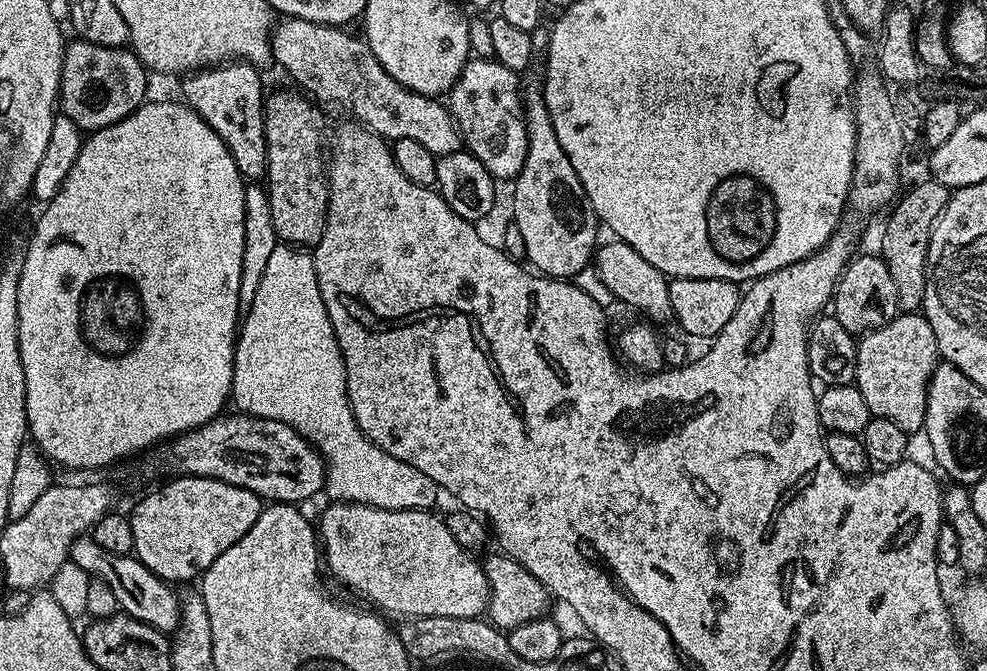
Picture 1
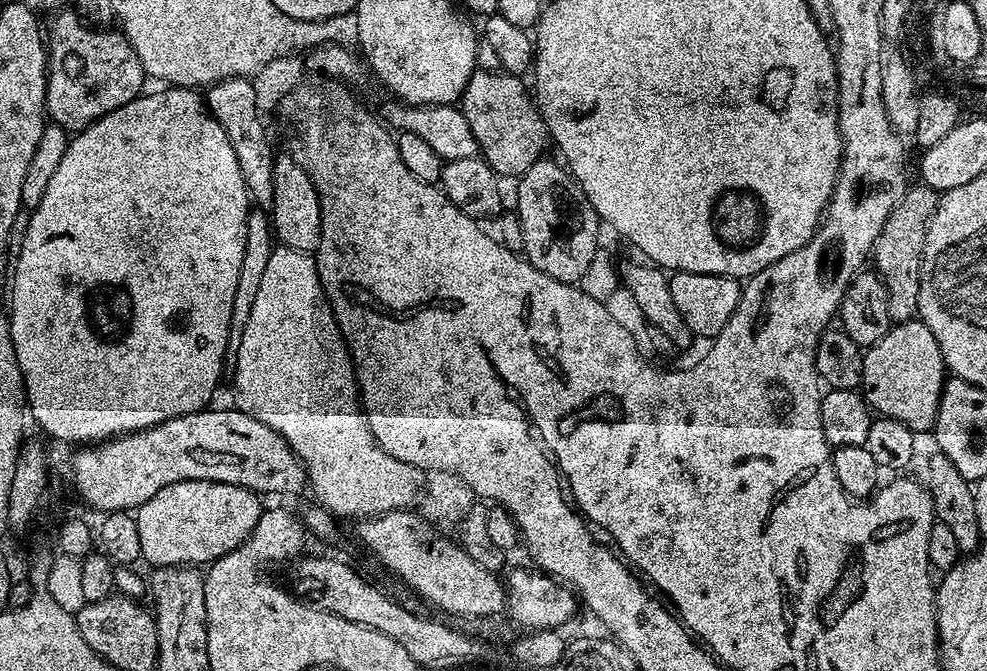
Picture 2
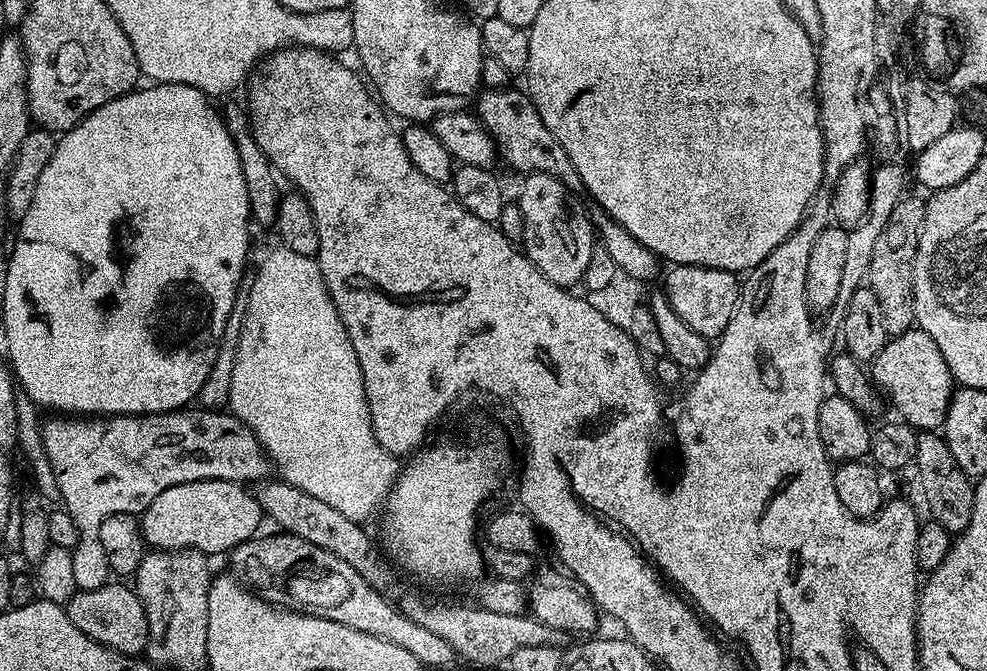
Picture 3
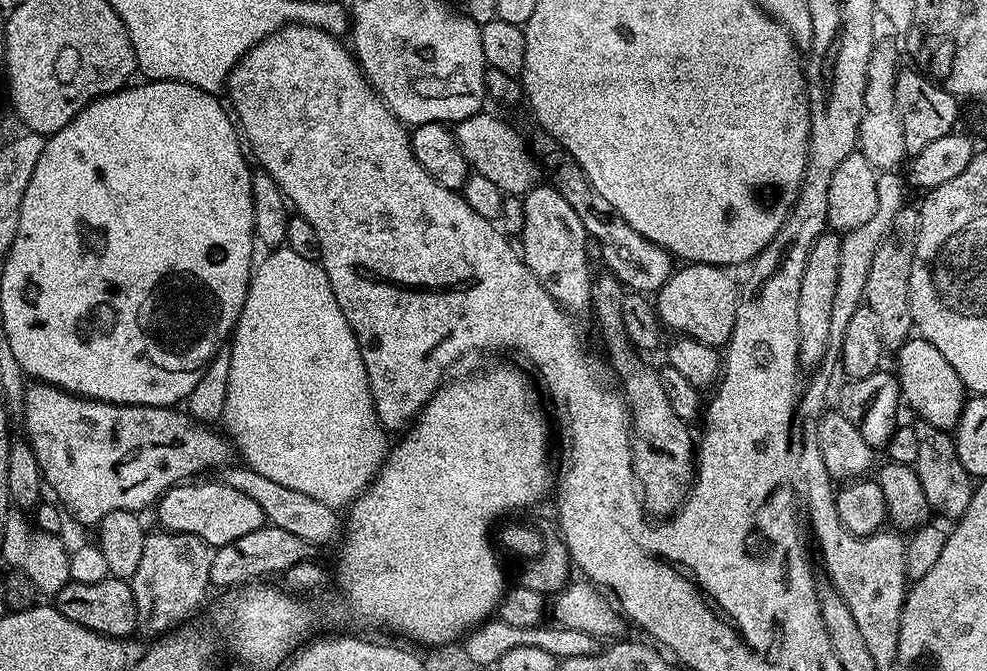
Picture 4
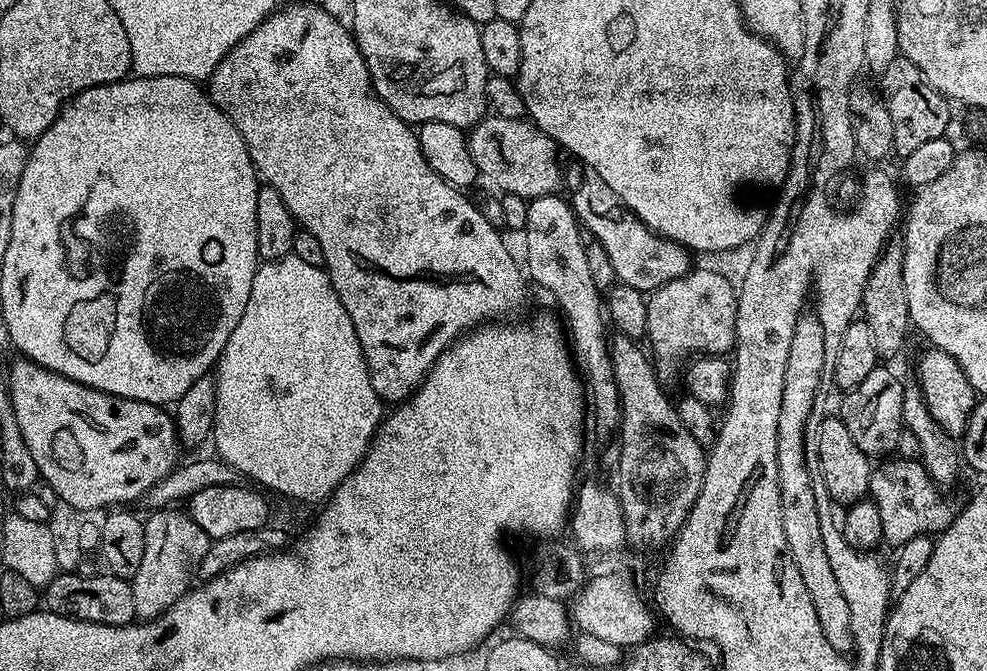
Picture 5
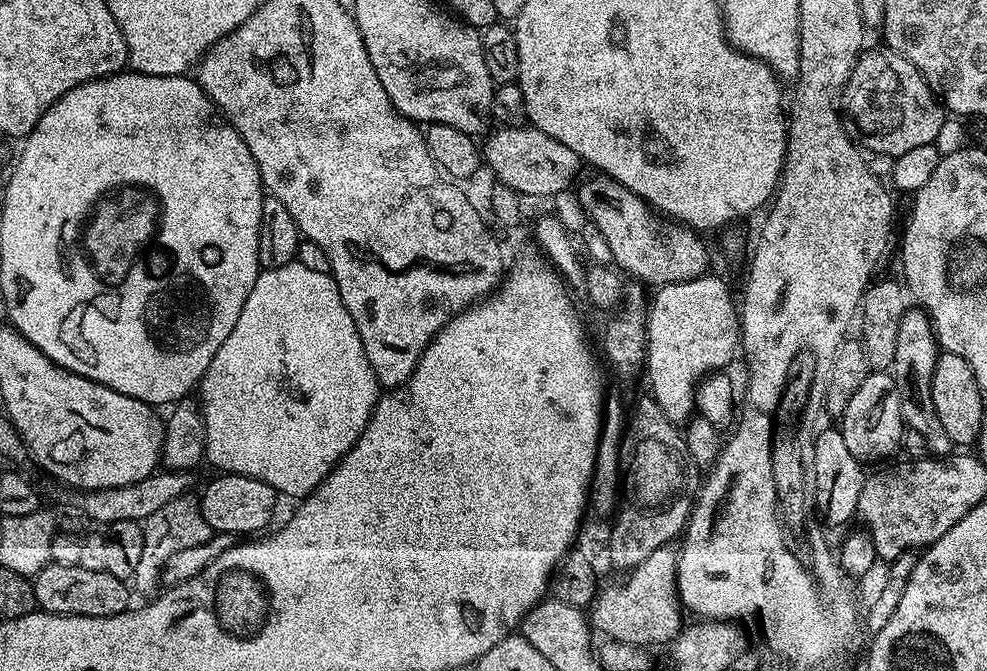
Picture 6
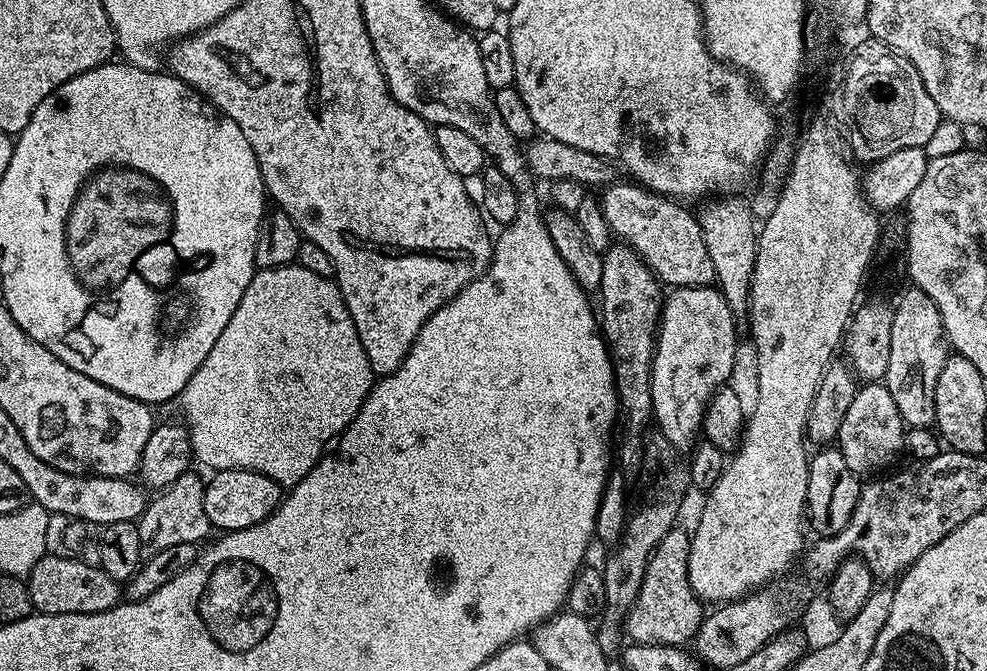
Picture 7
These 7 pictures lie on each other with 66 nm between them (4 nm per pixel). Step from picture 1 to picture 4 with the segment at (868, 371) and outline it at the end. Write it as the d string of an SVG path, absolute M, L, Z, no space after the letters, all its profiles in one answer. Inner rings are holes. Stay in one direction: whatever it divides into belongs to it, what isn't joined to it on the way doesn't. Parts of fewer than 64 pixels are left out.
M910 338L895 353L896 368L894 375L900 382L900 394L905 405L908 404L917 413L919 419L926 421L930 426L945 430L955 429L964 409L966 389L962 378L958 378L954 366L942 358L930 342L919 338Z

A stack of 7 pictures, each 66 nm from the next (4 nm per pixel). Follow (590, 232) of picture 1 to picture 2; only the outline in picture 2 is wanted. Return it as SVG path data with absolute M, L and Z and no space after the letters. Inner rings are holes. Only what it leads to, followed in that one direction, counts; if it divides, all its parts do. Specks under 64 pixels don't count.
M548 159L534 162L520 177L514 211L522 226L523 255L544 274L576 284L600 248L600 219L571 173L559 161Z

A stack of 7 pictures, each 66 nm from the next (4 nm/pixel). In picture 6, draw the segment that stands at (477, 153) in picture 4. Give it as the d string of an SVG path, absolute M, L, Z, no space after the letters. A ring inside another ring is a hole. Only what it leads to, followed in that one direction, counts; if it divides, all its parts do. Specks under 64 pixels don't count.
M500 126L496 129L496 133L493 131L483 141L483 163L497 176L495 179L499 183L510 186L521 197L556 196L582 169L580 156L574 154L570 146L562 146L562 142L550 138L550 134L542 134L542 130L531 126Z

